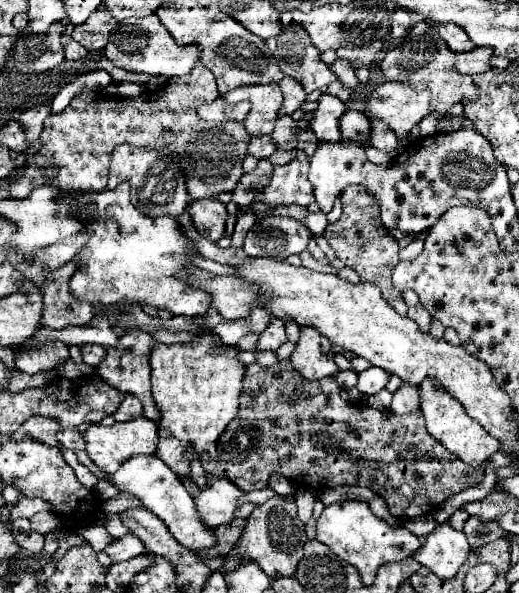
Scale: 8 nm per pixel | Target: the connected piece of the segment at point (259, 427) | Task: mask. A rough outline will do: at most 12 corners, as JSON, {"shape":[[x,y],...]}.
{"shape":[[247,365],[201,465],[245,493],[271,473],[361,485],[393,517],[483,479],[421,411],[355,407],[333,377]]}

